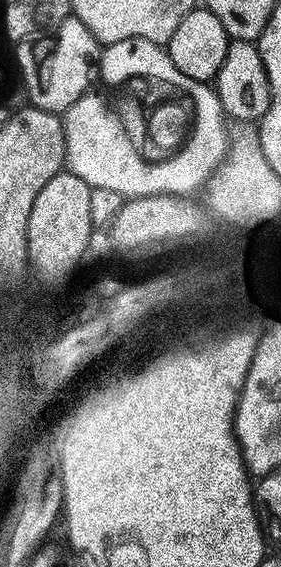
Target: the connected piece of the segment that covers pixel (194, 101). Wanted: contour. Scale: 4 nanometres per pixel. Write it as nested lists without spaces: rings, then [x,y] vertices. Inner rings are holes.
[[[147,38],[120,40],[116,44],[106,46],[99,55],[97,64],[99,79],[110,86],[123,86],[122,94],[130,98],[134,90],[142,90],[134,98],[138,107],[130,106],[126,114],[135,120],[135,128],[127,131],[123,122],[116,117],[112,107],[95,92],[88,92],[84,97],[66,110],[63,115],[65,128],[65,167],[74,173],[91,188],[112,189],[130,198],[144,197],[151,194],[172,194],[190,196],[193,190],[198,190],[209,183],[214,171],[228,157],[228,137],[226,126],[222,123],[224,111],[218,99],[217,89],[213,85],[192,80],[192,76],[184,76],[176,64],[172,64],[170,54],[165,45],[153,42]],[[139,130],[150,130],[146,135]],[[146,144],[153,156],[158,160],[146,160]]]

